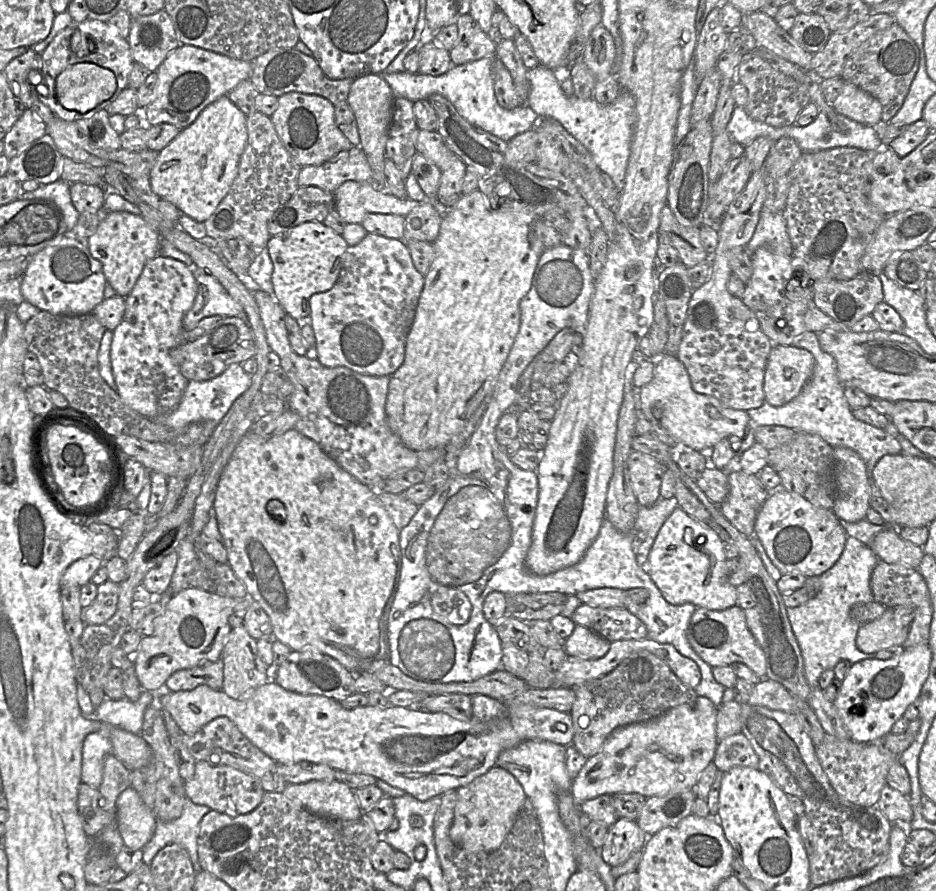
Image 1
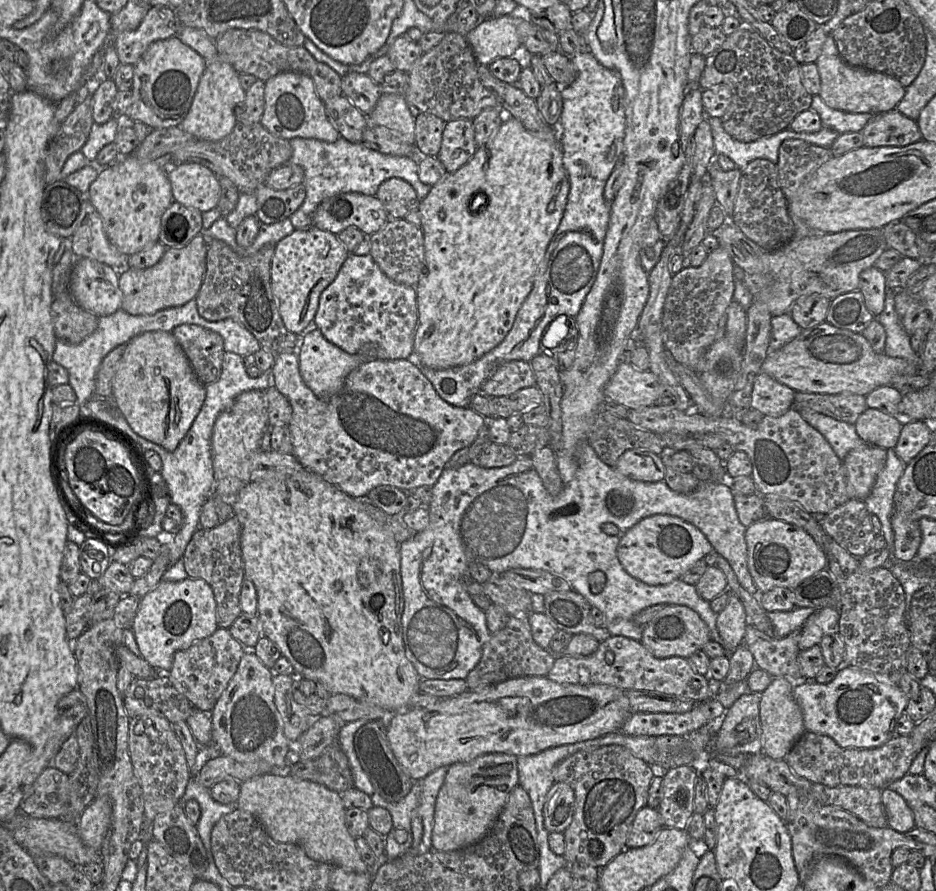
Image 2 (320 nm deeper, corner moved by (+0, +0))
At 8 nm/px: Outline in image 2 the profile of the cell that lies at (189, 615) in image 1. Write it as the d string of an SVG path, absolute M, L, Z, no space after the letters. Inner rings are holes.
M188 577L176 582L161 580L152 591L141 598L132 632L141 657L157 672L167 673L172 667L173 656L176 652L186 650L196 641L209 637L217 628L217 605L213 589L201 578Z

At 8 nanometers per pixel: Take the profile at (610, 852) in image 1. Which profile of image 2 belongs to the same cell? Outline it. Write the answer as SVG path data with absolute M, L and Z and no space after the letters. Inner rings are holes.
M641 808L632 823L627 836L626 848L638 848L651 844L663 828L657 808Z

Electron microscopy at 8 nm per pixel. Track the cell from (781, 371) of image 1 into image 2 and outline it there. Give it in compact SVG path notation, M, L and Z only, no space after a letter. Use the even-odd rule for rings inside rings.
M760 372L753 385L751 408L764 416L777 417L793 407L795 394L790 387Z

